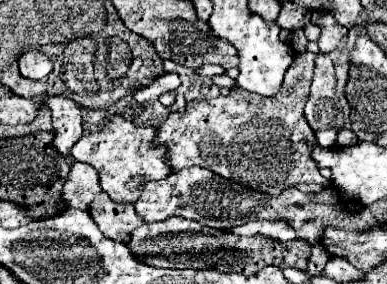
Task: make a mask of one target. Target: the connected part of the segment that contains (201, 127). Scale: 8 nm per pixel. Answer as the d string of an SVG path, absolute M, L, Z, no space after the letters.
M310 52L296 54L284 76L282 90L272 98L262 98L236 88L230 90L228 96L194 100L186 104L184 112L172 112L156 130L154 140L166 146L166 158L172 172L200 166L270 196L280 196L284 188L296 184L314 182L328 186L328 180L320 174L310 156L316 138L304 118L314 58L316 54Z

